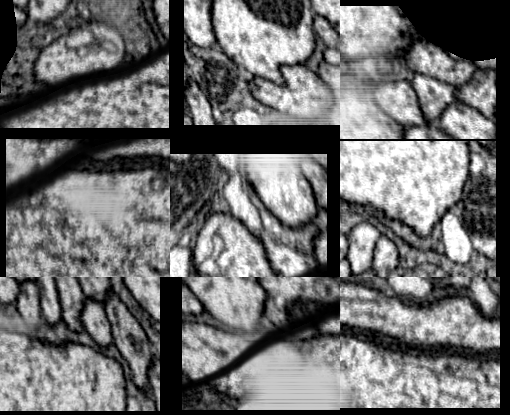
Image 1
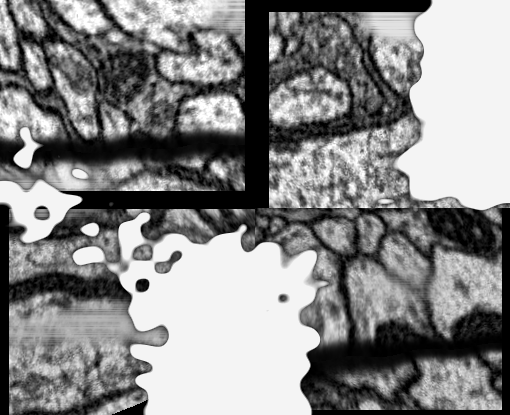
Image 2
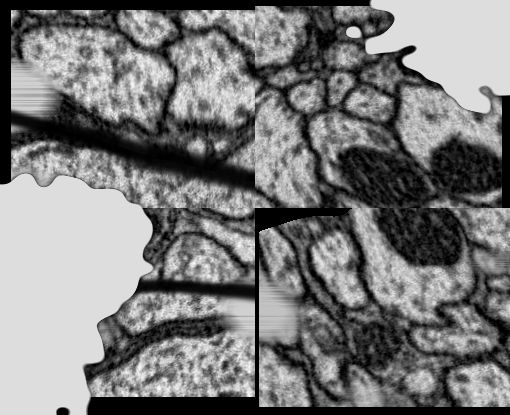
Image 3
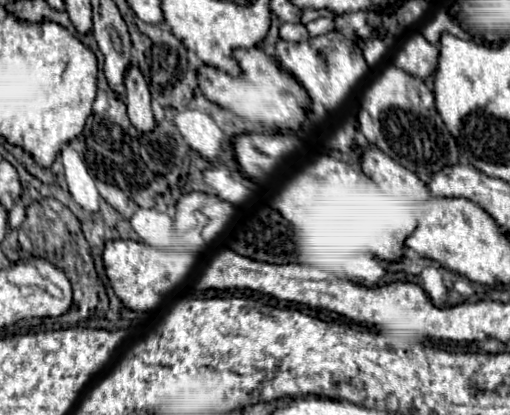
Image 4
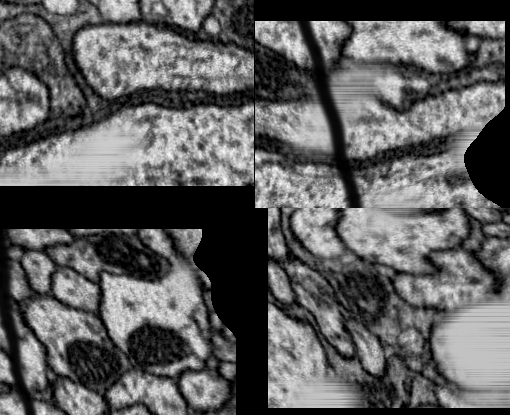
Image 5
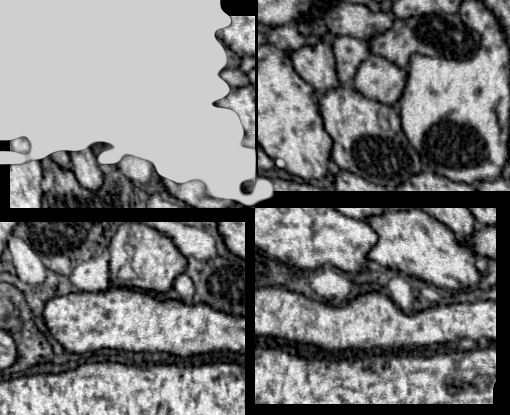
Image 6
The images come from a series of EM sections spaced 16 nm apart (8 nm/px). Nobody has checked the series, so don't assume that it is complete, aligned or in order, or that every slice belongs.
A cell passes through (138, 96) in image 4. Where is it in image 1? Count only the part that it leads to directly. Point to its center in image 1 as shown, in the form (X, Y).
(200, 109)

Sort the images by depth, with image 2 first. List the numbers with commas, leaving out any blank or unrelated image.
2, 5, 3, 6, 4, 1

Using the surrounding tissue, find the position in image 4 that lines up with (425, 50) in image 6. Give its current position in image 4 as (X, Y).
(454, 30)

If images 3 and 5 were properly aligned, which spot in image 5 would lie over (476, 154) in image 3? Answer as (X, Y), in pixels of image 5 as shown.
(164, 334)

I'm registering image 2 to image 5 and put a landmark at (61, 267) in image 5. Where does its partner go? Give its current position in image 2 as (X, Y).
(394, 233)

